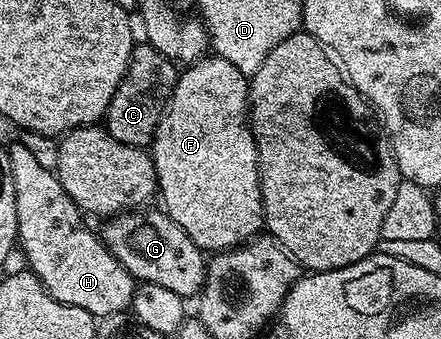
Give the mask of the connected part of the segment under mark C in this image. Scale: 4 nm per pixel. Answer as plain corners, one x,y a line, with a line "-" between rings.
147,41
137,42
133,46
126,73
108,106
106,130
126,145
147,148
164,116
164,108
168,106
177,74
177,64
171,59
158,53
158,49
154,49

